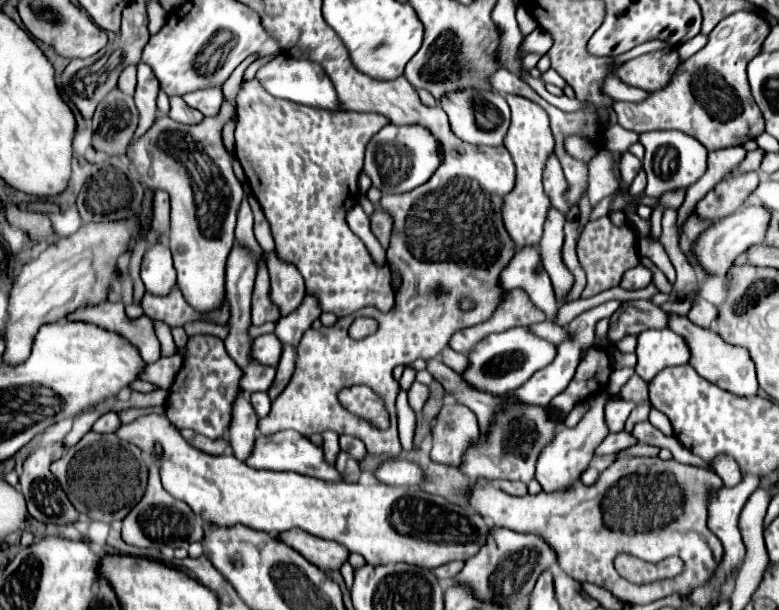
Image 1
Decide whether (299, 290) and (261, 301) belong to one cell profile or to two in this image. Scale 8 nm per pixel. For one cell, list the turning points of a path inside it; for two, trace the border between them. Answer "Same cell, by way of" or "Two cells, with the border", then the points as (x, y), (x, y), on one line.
Two cells, with the border (267, 254), (267, 268), (271, 281), (270, 295), (272, 301), (275, 301), (276, 305), (280, 308), (283, 316)

